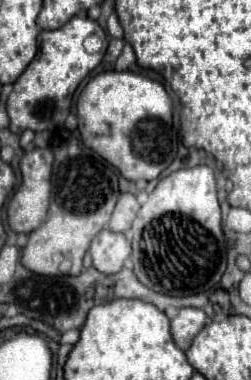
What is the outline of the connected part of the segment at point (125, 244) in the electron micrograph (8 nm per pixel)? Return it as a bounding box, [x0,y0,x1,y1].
[90,228,130,274]

